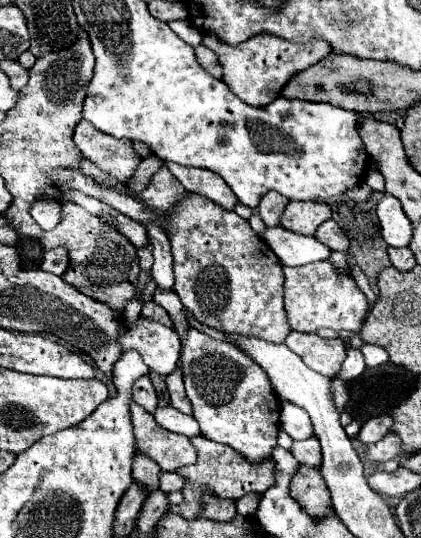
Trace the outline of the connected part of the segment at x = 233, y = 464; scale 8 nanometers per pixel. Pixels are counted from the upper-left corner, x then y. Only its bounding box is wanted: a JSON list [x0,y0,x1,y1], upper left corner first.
[170,435,274,519]

